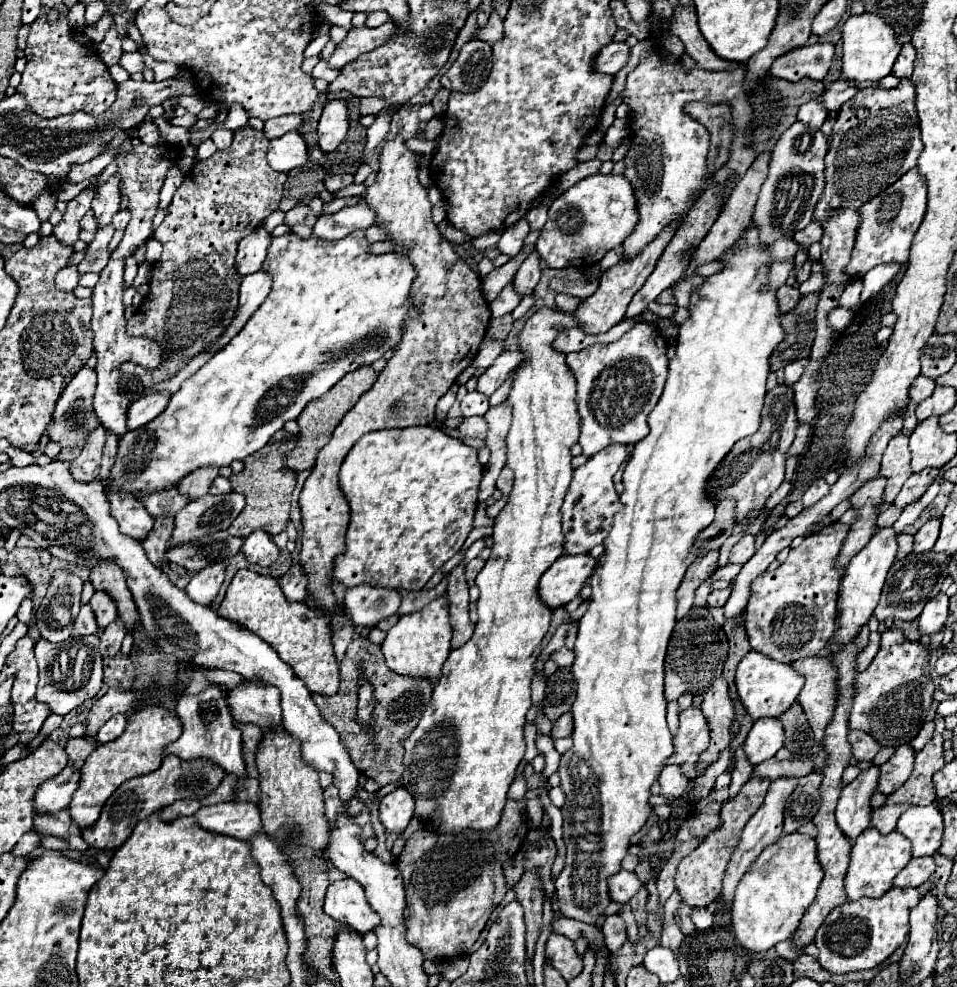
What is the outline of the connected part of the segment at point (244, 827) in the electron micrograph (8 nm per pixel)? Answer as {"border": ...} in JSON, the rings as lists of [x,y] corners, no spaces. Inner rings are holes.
{"border":[[[231,801],[203,807],[197,813],[197,821],[207,831],[217,831],[221,835],[243,841],[249,841],[253,835],[263,833],[259,807],[251,801]]]}

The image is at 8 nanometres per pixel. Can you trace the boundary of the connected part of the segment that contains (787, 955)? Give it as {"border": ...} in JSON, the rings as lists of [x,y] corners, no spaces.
{"border":[[[791,939],[777,943],[777,945],[775,945],[775,951],[777,951],[777,955],[779,955],[781,959],[787,959],[787,961],[795,961],[795,959],[801,955],[801,953],[797,953],[797,949],[793,949]]]}

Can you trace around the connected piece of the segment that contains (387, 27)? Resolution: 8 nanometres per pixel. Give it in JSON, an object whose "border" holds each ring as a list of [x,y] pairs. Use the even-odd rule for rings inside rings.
{"border":[[[393,19],[387,21],[385,25],[377,27],[377,29],[369,29],[369,27],[353,27],[349,31],[349,35],[337,45],[337,49],[333,51],[333,55],[329,57],[329,67],[331,69],[341,69],[343,65],[347,65],[349,61],[357,59],[359,55],[377,49],[379,45],[383,45],[385,41],[389,41],[389,37],[393,37]]]}

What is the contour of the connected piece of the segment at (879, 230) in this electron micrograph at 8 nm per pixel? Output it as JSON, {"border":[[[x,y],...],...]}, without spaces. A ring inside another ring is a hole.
{"border":[[[909,169],[899,181],[885,189],[869,205],[861,207],[861,225],[857,229],[857,241],[851,263],[847,265],[849,277],[863,277],[869,269],[881,263],[905,263],[909,259],[909,247],[915,231],[919,229],[927,207],[927,181],[919,169]]]}

